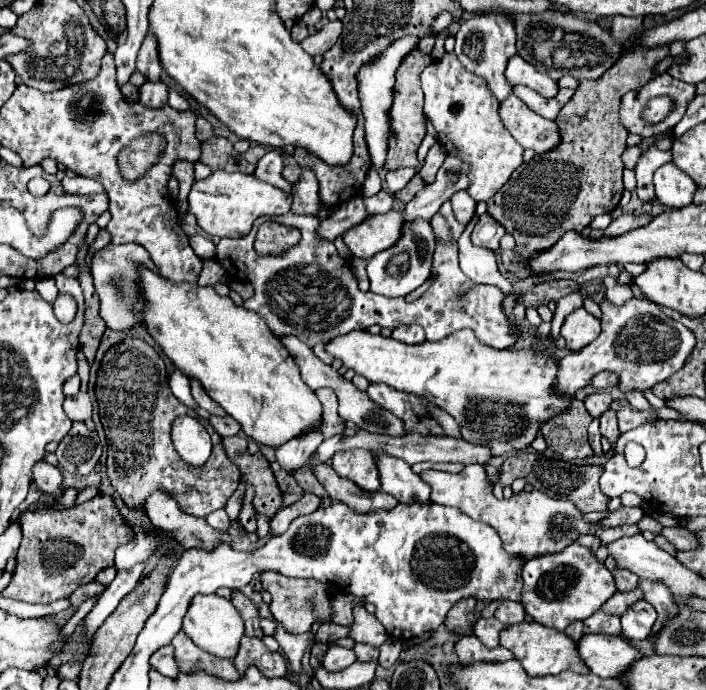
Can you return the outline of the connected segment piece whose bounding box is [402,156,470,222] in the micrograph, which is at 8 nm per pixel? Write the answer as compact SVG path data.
M446 156L444 164L436 174L436 182L424 186L418 192L418 196L414 196L402 210L404 220L406 222L414 222L418 218L430 220L446 200L450 200L456 192L468 188L470 184L468 172L470 172L468 162L460 160L458 156Z

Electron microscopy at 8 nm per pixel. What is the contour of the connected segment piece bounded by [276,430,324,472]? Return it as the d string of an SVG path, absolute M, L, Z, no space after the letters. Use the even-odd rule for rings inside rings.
M320 430L308 432L304 438L298 438L298 440L290 440L288 444L284 444L282 448L276 450L276 462L280 464L282 470L296 472L298 468L308 464L310 456L314 454L314 448L318 448L318 444L322 440L324 438L322 438Z

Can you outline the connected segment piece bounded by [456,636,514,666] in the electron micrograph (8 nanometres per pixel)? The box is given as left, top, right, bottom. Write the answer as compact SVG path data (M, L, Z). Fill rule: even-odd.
M464 636L456 642L456 654L460 658L462 666L468 666L470 662L506 662L512 660L512 652L498 646L494 650L486 648L482 642L478 642L476 636Z

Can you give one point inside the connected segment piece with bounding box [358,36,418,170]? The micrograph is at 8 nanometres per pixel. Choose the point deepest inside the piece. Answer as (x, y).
(375, 80)

